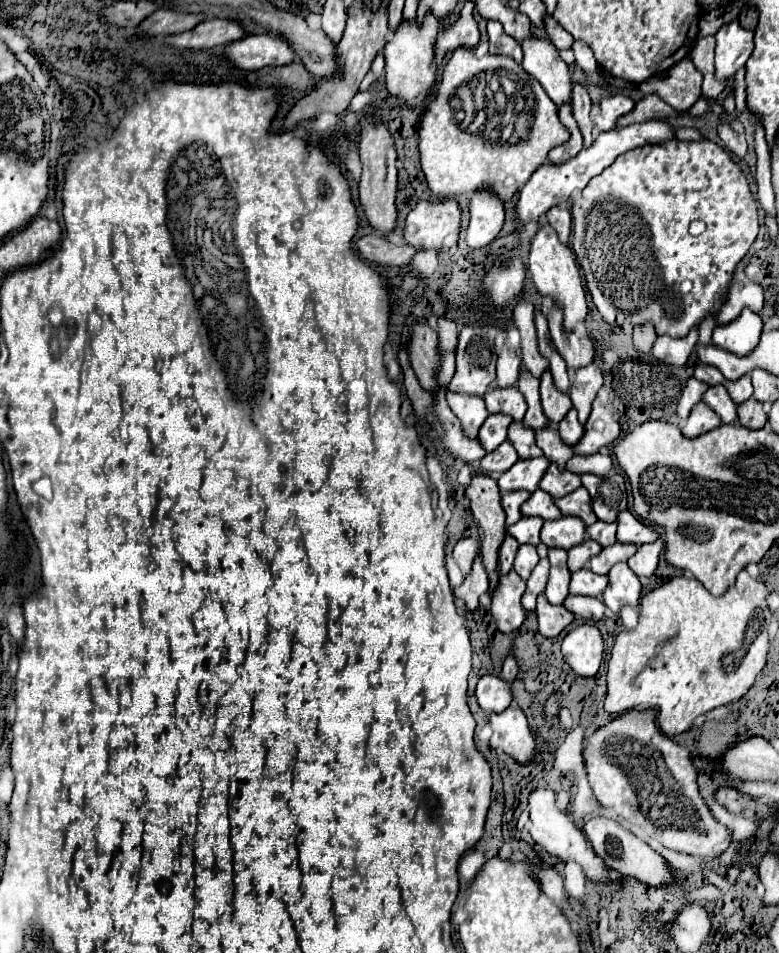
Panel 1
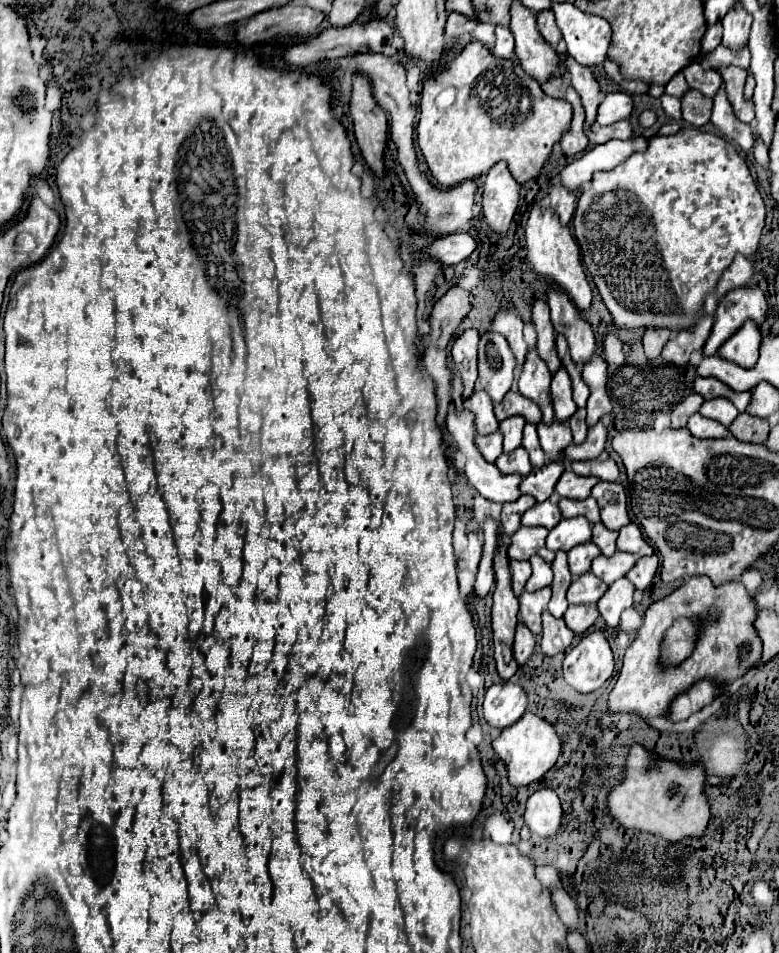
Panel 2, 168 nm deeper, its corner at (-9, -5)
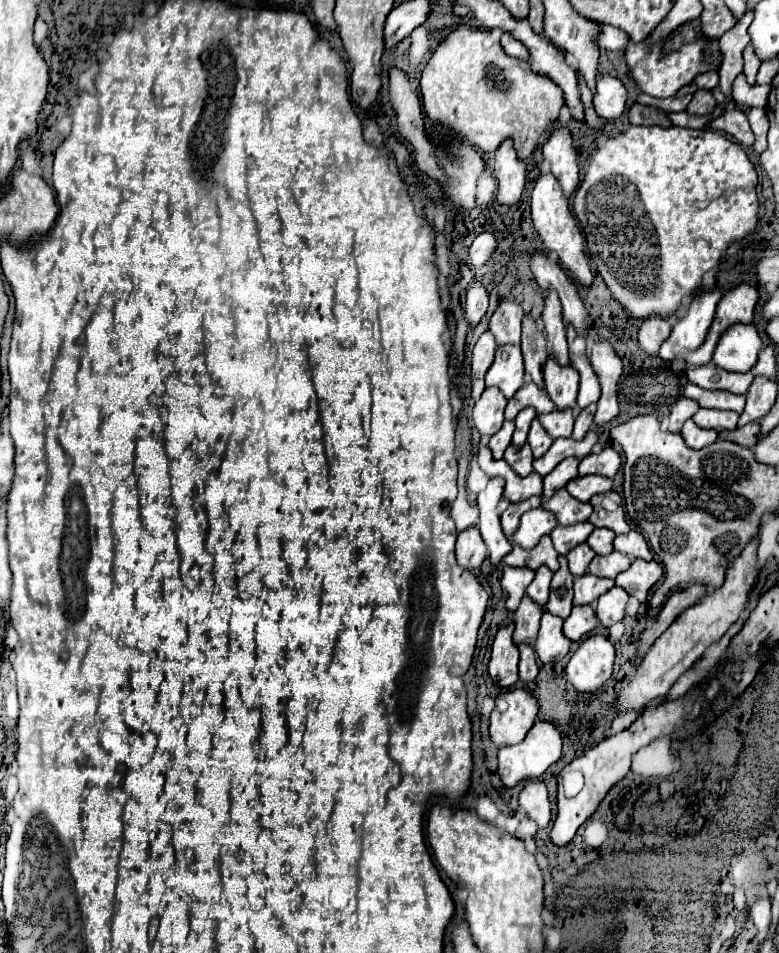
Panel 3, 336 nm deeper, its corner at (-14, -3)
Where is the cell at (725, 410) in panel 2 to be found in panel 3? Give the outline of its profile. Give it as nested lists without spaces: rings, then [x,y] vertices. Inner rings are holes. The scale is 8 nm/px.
[[[699,409],[693,415],[693,421],[703,427],[703,429],[735,429],[739,415],[731,411],[721,411],[721,409]]]

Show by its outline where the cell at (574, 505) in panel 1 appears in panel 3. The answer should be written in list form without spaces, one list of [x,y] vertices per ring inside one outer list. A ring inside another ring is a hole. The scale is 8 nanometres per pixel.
[[[559,489],[543,507],[557,515],[559,525],[575,525],[591,517],[591,503],[575,501],[565,489]]]

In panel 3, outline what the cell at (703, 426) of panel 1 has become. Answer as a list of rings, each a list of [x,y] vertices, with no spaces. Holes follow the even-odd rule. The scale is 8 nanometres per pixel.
[[[693,419],[685,421],[681,435],[691,449],[703,449],[703,447],[707,447],[719,439],[719,433],[715,429],[703,429],[703,427],[695,425]]]

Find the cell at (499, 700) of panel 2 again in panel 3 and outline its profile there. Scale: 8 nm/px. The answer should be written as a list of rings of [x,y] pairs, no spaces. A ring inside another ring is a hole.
[[[505,689],[495,697],[489,735],[497,747],[521,743],[537,719],[537,699],[525,689]]]

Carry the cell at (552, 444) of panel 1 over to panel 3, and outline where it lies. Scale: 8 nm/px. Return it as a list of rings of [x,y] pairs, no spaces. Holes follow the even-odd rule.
[[[551,411],[547,415],[539,415],[537,417],[541,421],[541,425],[545,427],[545,431],[551,435],[551,439],[559,439],[559,437],[571,437],[573,433],[573,411]]]

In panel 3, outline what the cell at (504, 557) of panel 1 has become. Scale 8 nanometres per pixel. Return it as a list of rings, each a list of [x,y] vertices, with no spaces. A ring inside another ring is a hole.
[[[503,565],[501,587],[503,587],[503,593],[507,597],[509,611],[515,611],[519,607],[519,601],[523,599],[527,585],[533,581],[533,575],[535,575],[533,569],[515,569],[515,567]]]

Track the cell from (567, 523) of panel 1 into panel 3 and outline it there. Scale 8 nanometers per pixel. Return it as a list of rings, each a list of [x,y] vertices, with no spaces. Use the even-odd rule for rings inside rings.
[[[585,521],[585,523],[575,523],[575,525],[569,525],[569,527],[557,525],[557,527],[551,531],[553,547],[555,547],[557,553],[567,555],[571,547],[577,547],[577,545],[585,543],[587,537],[591,535],[591,531],[593,531],[593,525],[591,525],[589,521]]]

